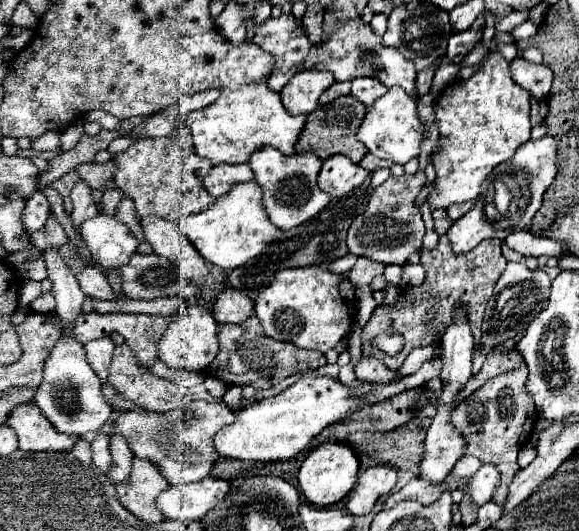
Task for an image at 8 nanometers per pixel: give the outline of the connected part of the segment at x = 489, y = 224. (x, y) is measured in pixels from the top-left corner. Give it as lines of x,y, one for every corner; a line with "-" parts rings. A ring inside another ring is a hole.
545,135
537,141
529,139
515,151
511,159
499,163
499,167
491,171
487,183
481,185
481,193
475,201
475,207
467,211
461,219
453,221
453,225
449,227
447,237
451,241
453,253
467,253
485,239
497,237
503,241
509,233
527,229
531,217
541,207
545,189
553,183
557,175
555,155
557,155
557,143
549,135

